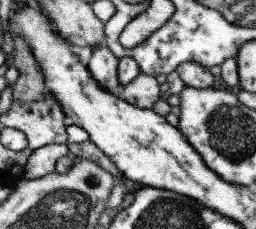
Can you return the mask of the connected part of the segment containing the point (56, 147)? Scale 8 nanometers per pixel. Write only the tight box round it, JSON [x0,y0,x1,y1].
[21,143,68,180]

